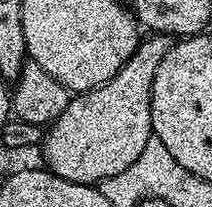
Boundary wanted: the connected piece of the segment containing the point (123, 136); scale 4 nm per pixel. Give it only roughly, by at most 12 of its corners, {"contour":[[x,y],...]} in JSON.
{"contour":[[168,36],[142,39],[48,125],[44,167],[100,185],[153,135]]}

